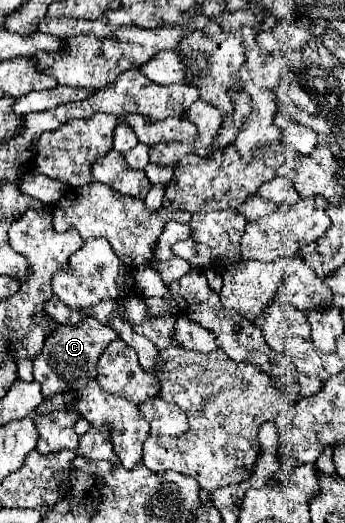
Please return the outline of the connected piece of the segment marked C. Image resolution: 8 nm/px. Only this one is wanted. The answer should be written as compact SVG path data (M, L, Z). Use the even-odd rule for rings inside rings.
M89 316L85 322L77 322L77 326L59 326L57 334L51 336L41 354L33 360L33 376L43 386L43 394L59 394L85 386L89 380L97 376L97 360L103 354L105 346L117 338L115 330L107 324L97 322L97 318Z

